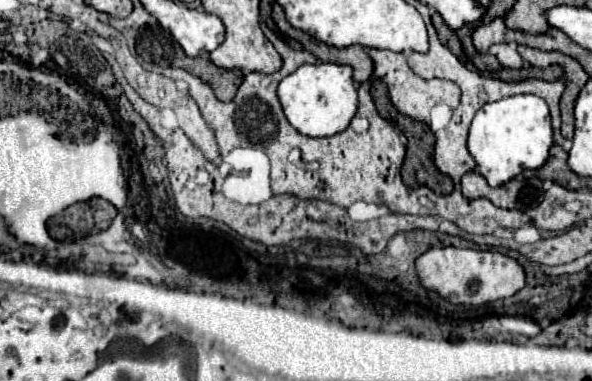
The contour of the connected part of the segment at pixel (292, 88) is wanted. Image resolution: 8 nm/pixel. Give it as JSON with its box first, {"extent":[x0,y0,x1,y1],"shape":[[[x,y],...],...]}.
{"extent":[278,62,358,138],"shape":[[[332,62],[302,64],[298,70],[288,74],[278,84],[278,98],[288,122],[300,134],[312,136],[312,138],[332,136],[336,132],[342,132],[344,128],[348,128],[358,108],[352,68],[344,64],[332,64]]]}

